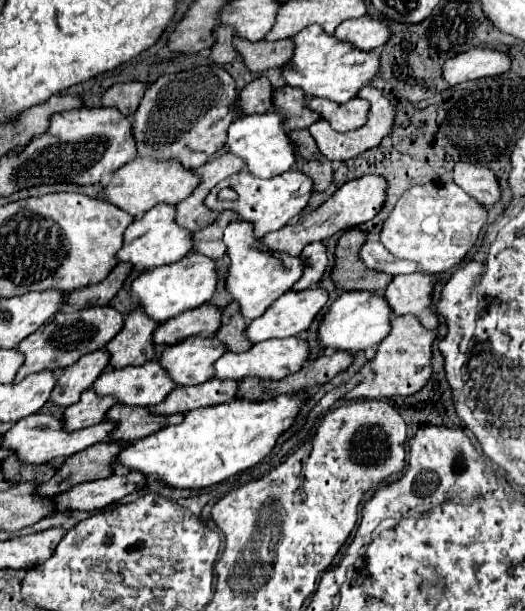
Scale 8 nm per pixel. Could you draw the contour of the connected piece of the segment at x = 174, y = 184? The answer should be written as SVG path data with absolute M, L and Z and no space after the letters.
M136 157L134 161L126 163L114 173L114 179L102 189L100 197L108 203L114 203L116 207L130 213L132 217L138 217L140 213L146 213L160 203L168 203L168 205L180 203L190 195L190 191L194 191L196 185L198 185L198 177L194 177L192 171L184 169L178 161L156 161L156 159Z

